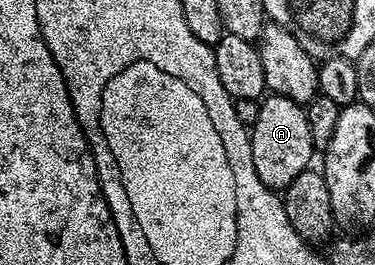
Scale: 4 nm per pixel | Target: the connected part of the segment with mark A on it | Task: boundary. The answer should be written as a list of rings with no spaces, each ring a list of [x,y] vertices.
[[[279,94],[263,97],[260,103],[256,122],[249,127],[252,164],[256,168],[256,176],[260,176],[266,187],[281,192],[311,165],[310,157],[316,154],[312,132],[308,128],[308,116],[303,103],[293,102]]]

